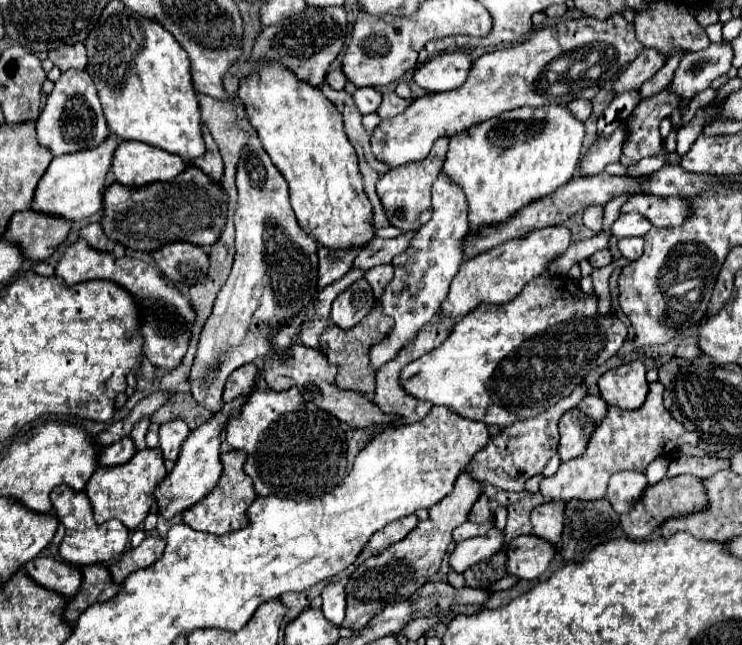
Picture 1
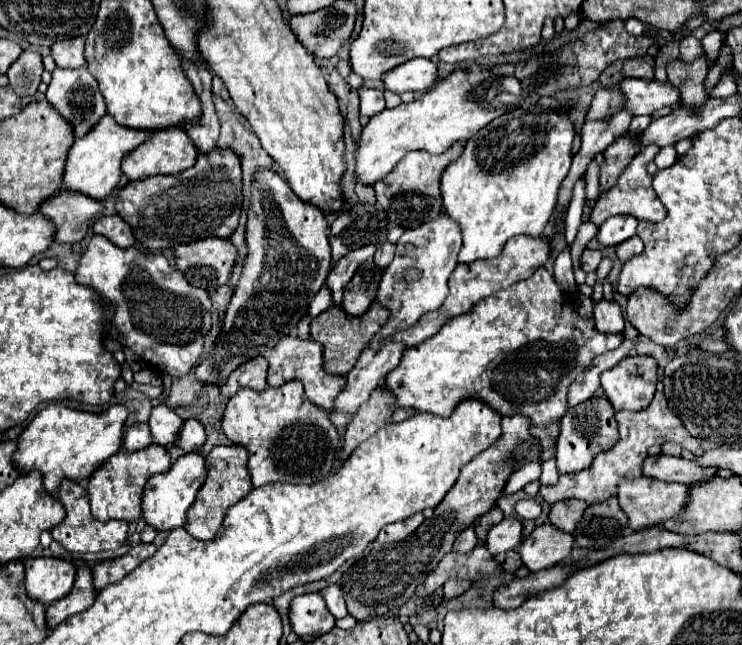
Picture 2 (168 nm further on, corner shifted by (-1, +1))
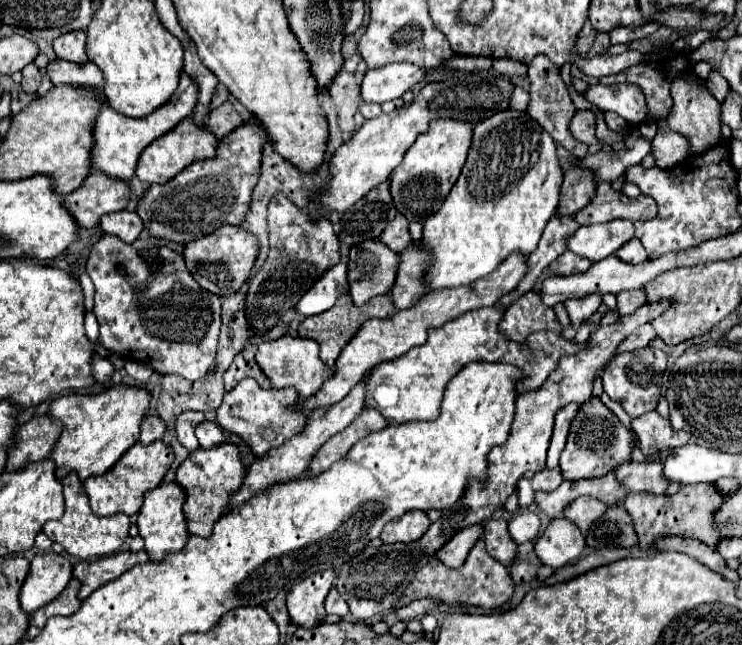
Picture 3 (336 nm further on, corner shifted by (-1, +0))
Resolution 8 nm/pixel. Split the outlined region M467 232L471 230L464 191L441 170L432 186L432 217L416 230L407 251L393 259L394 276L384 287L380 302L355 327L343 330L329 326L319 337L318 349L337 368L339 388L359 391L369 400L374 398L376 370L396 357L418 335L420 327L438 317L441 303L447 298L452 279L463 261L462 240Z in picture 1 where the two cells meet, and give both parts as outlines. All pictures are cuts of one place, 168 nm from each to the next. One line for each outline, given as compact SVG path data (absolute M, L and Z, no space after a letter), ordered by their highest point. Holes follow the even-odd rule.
M441 170L432 186L431 219L416 230L407 251L396 256L391 263L394 276L391 283L384 287L379 304L384 315L394 319L395 325L382 343L371 347L371 363L375 370L396 357L402 347L418 335L420 327L438 317L441 303L447 298L452 279L463 261L462 240L466 238L467 232L471 230L464 191Z
M379 303L372 307L361 323L349 330L340 327L329 326L319 337L319 348L328 361L337 368L336 383L339 388L363 393L372 400L376 391L376 370L372 367L370 351L374 345L382 343L394 327L394 319L384 315Z

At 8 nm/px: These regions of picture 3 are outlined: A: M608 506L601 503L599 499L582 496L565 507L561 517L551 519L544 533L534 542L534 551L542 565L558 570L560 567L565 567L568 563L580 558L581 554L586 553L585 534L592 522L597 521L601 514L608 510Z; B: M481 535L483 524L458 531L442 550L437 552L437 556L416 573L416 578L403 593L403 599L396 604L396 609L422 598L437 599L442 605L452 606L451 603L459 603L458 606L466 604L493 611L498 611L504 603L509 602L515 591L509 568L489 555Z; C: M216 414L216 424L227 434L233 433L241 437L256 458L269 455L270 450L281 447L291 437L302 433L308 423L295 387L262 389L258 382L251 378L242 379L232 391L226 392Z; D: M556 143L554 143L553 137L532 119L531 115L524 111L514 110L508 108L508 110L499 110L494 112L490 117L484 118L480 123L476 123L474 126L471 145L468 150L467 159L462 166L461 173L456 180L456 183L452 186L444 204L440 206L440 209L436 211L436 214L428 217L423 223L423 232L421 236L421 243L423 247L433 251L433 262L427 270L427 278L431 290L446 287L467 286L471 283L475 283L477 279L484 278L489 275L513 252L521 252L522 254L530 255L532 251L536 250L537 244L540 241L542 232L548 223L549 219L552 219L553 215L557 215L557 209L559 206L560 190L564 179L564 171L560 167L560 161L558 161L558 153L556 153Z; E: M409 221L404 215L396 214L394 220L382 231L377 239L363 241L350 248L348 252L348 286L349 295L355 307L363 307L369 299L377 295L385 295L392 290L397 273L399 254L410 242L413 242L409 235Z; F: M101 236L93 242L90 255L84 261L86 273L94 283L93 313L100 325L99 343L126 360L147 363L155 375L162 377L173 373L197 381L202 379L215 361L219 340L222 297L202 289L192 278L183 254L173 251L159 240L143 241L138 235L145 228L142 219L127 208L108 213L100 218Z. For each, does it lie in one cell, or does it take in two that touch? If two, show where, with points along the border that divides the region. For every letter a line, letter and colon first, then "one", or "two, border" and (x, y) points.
A: two, border (562, 516), (572, 522), (584, 534)
B: two, border (480, 539), (473, 545), (465, 560), (458, 567), (448, 566), (441, 562), (437, 556)
C: one
D: one
E: two, border (379, 238), (390, 250), (399, 253)
F: two, border (102, 233), (115, 235), (125, 242), (132, 242), (138, 238)

